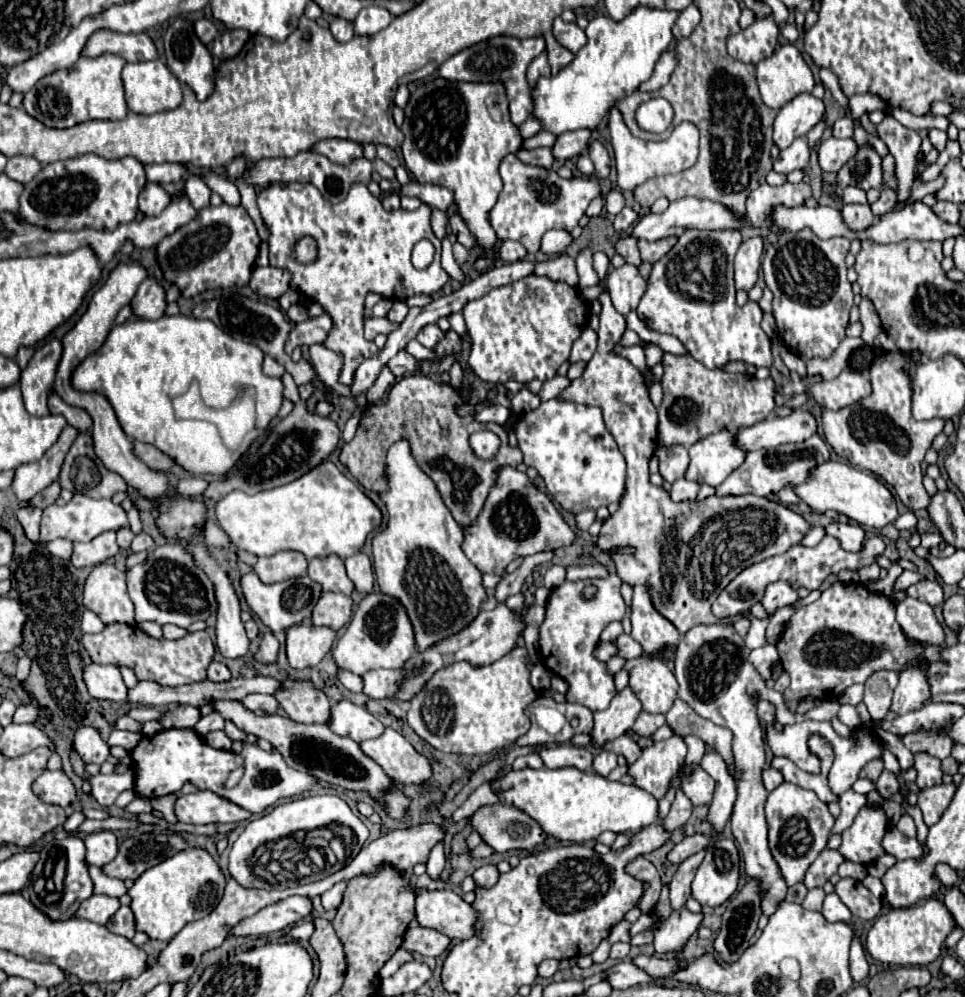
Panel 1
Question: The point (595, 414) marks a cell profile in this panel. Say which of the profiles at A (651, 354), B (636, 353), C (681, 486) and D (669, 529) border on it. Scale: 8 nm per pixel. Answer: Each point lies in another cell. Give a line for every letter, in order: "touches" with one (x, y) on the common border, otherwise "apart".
A: apart
B: apart
C: apart
D: touches (608, 433)

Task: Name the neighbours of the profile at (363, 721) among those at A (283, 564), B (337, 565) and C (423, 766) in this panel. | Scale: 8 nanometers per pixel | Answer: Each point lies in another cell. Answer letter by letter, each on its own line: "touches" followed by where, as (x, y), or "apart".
A: apart
B: apart
C: touches (375, 737)

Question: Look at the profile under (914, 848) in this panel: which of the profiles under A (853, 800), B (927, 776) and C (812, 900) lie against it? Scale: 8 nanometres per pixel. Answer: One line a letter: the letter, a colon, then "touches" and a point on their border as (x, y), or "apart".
A: apart
B: apart
C: apart

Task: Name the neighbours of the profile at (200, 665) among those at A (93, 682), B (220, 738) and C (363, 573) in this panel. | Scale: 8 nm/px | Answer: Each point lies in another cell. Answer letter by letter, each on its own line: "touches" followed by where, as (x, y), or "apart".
A: touches (106, 663)
B: apart
C: apart

